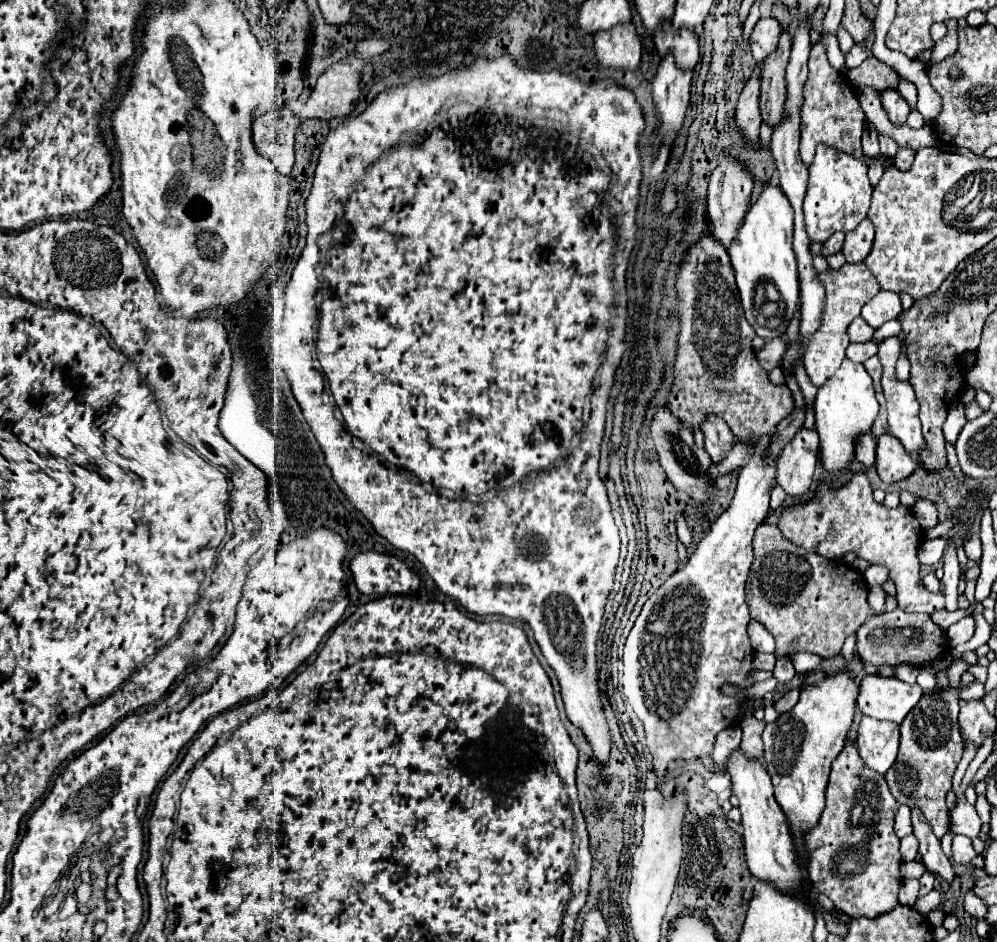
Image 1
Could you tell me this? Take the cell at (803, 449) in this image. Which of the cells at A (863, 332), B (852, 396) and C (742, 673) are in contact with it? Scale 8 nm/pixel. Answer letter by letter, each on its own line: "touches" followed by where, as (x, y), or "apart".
A: apart
B: touches (818, 440)
C: touches (775, 469)

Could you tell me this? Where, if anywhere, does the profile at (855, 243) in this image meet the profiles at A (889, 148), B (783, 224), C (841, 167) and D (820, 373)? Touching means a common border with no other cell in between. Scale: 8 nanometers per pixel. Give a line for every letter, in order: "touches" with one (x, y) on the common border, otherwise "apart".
A: apart
B: apart
C: touches (856, 226)
D: touches (854, 263)

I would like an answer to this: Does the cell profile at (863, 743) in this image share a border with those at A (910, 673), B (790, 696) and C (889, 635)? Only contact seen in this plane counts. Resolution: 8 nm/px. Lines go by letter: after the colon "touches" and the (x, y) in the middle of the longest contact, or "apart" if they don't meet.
A: apart
B: apart
C: apart

